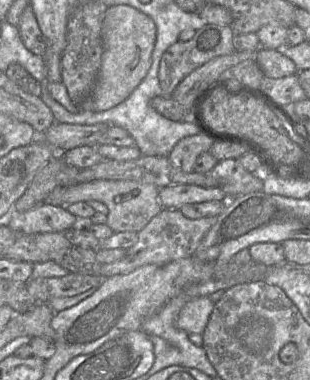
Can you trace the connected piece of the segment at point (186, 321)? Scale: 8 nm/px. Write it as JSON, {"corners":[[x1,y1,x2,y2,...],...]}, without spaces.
{"corners":[[220,290,210,296,198,297,187,302,178,315,176,327,184,330,187,334,196,333,202,335,215,303,224,292,224,290]]}

